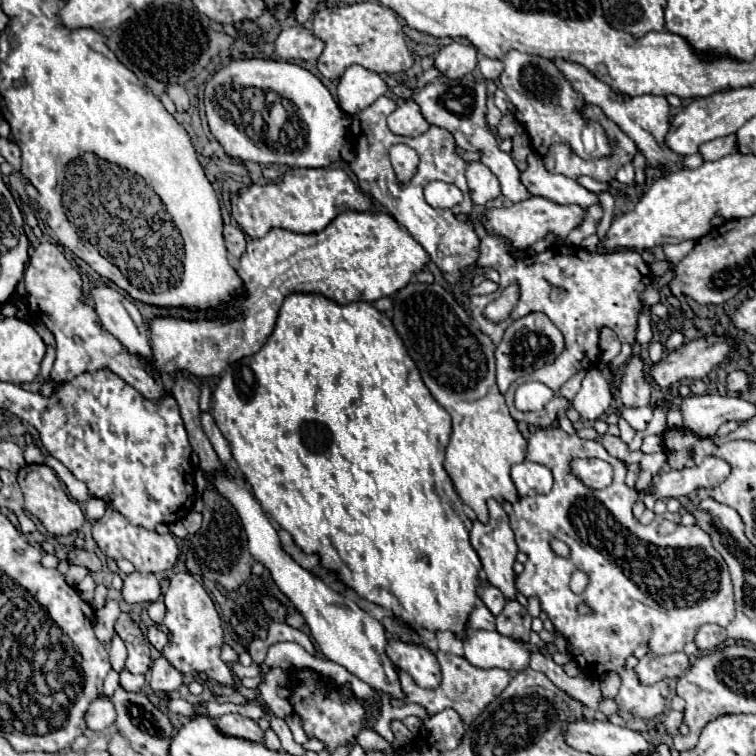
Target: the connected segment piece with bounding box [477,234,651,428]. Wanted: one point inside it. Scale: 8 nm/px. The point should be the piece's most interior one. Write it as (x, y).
(568, 268)

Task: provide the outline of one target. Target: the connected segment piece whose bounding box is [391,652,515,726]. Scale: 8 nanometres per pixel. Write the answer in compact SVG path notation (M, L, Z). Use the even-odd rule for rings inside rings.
M439 652L439 666L441 666L441 684L437 688L433 688L433 690L419 688L415 684L415 680L405 670L397 668L399 684L401 684L401 690L405 692L405 698L391 698L391 706L401 708L401 706L407 706L407 704L419 702L427 710L429 716L439 714L439 712L443 712L447 708L453 708L461 716L461 722L465 726L469 726L507 688L509 680L515 676L513 670L501 670L501 668L481 670L481 668L475 668L465 658L449 654L449 652Z

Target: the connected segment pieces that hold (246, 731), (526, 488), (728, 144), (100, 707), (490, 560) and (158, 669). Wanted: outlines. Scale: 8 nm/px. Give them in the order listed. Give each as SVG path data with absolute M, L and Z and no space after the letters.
M223 714L213 720L215 728L225 736L235 736L251 742L263 742L265 732L259 728L259 724L251 718L245 718L241 714Z
M521 462L511 468L511 480L521 496L549 494L553 488L553 474L549 468L535 462Z
M725 136L725 138L717 138L711 142L705 142L703 146L699 146L699 152L705 160L719 160L727 154L733 154L737 150L735 144L735 136Z
M97 698L95 702L89 704L89 708L85 712L85 722L87 722L89 730L103 732L107 726L111 726L115 722L115 708L111 706L109 700Z
M489 500L487 506L489 506L489 524L481 524L479 520L473 522L471 546L475 548L475 552L481 558L481 564L483 564L483 570L487 574L489 584L499 588L507 600L515 600L517 598L517 586L515 586L513 564L515 564L515 558L517 558L517 544L515 544L515 538L513 538L513 530L509 528L507 512L503 510L503 506L497 500Z
M157 658L151 666L149 672L149 686L155 692L173 692L183 684L183 674L167 660L167 658Z

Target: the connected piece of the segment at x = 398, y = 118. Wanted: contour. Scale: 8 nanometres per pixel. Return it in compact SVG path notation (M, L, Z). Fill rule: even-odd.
M403 102L395 112L391 112L387 126L399 136L419 136L429 130L429 124L419 114L419 106L415 106L415 102Z

